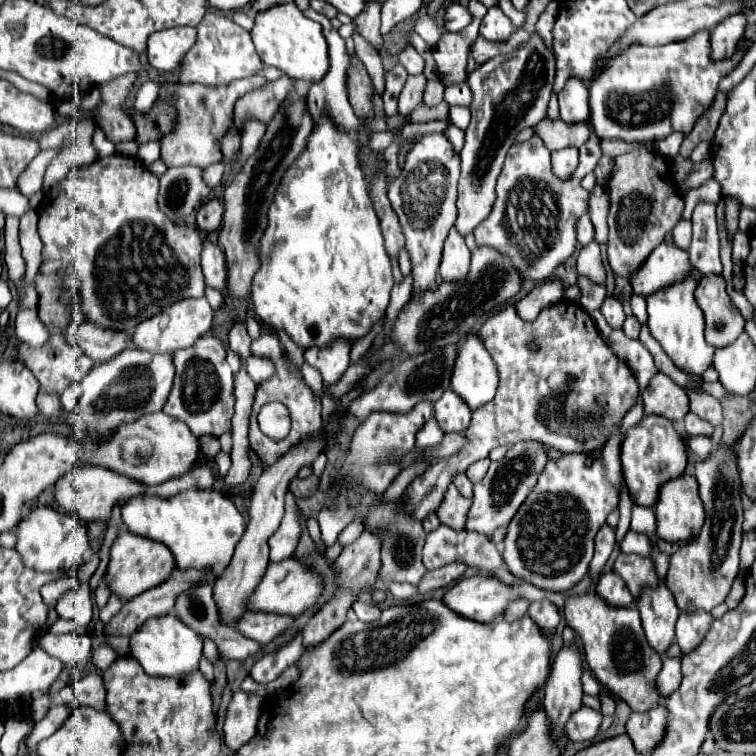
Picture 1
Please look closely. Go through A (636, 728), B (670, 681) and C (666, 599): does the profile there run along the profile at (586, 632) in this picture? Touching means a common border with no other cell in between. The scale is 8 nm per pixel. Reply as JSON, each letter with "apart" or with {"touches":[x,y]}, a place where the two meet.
{"A":{"touches":[647,710]},"B":{"touches":[657,677]},"C":{"touches":[645,633]}}

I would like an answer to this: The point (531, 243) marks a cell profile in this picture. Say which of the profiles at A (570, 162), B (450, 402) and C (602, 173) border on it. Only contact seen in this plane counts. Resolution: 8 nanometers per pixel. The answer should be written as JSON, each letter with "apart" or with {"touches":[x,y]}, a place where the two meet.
{"A":{"touches":[555,173]},"B":"apart","C":{"touches":[597,163]}}

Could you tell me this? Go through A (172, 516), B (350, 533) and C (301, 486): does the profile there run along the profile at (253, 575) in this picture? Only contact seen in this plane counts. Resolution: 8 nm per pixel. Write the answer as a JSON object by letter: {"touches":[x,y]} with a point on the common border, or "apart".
{"A":{"touches":[233,553]},"B":"apart","C":{"touches":[289,483]}}

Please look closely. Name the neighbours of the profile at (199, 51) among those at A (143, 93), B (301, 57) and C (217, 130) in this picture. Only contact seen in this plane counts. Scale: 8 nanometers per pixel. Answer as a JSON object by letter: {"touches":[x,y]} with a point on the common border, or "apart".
{"A":"apart","B":{"touches":[255,50]},"C":{"touches":[214,86]}}

